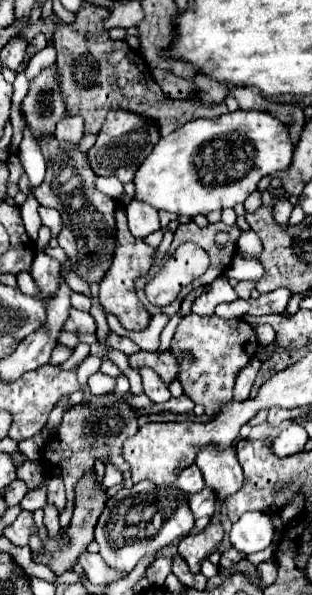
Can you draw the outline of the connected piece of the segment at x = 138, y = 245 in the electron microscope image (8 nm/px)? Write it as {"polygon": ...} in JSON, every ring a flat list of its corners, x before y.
{"polygon":[[116,206,116,248,114,248,114,258,112,258,112,266,108,268,104,280,100,282,100,302,102,306,112,312,120,324,126,330,144,330,150,324,150,314,148,310,140,304,138,296,136,296,136,288,134,288,134,280,142,274,148,274,150,266,152,266,152,258,156,254,156,248,152,248,150,244,146,244,144,240,136,240,130,230,128,230,128,220,126,220,126,210,124,206]]}

